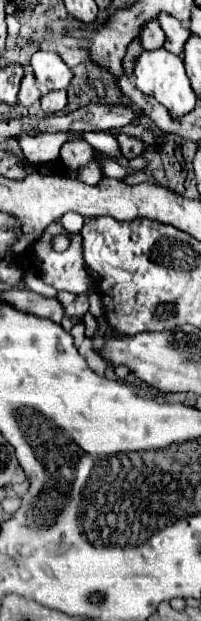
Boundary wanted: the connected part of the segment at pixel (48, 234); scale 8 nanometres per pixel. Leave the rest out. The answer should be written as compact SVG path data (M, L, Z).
M60 221L52 223L38 241L34 241L28 247L28 253L34 261L36 271L40 271L40 279L58 291L68 291L68 293L86 293L88 291L88 273L84 269L84 259L82 259L82 237L80 233L72 233L70 247L64 253L54 253L50 249L50 241L54 235L68 233Z

